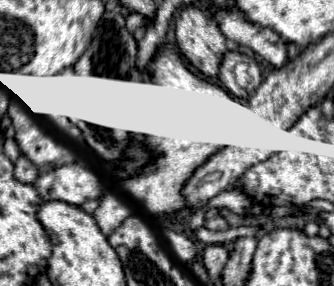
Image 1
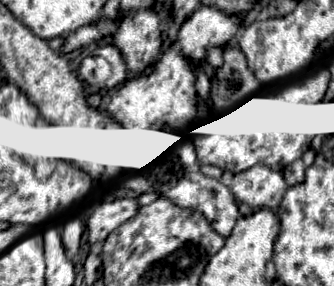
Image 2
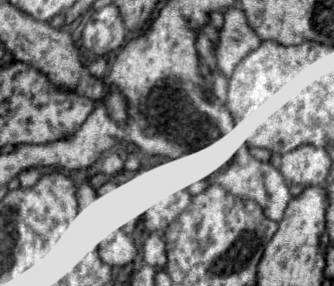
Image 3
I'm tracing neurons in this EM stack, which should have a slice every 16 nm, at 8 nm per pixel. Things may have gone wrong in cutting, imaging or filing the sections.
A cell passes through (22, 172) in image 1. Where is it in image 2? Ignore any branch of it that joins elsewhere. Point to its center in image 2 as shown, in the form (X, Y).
(294, 174)

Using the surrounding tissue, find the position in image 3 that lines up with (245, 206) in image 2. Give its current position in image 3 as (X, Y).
(294, 186)

